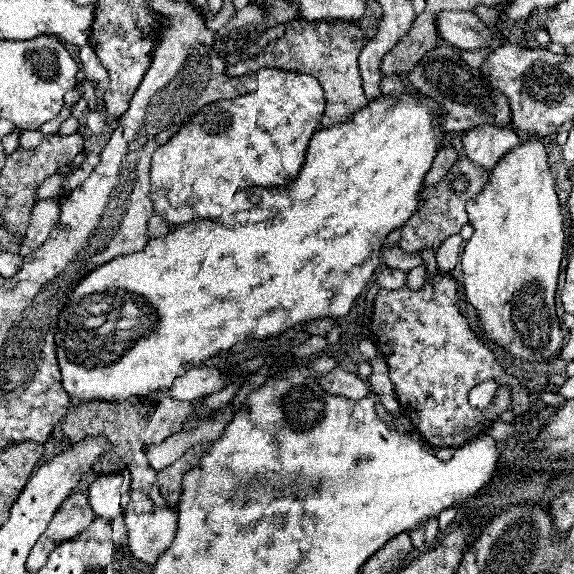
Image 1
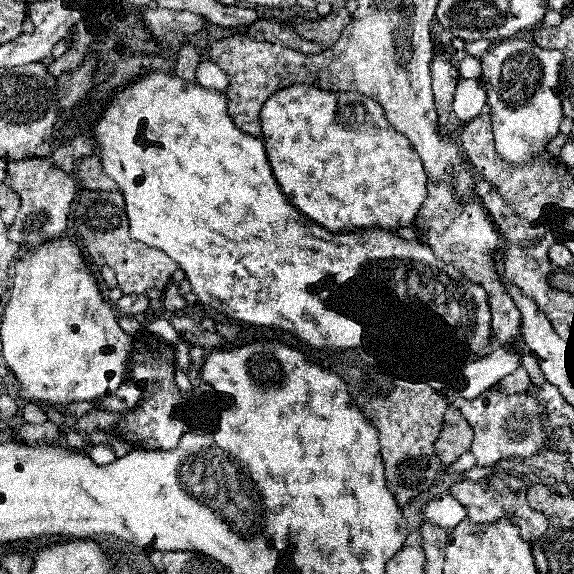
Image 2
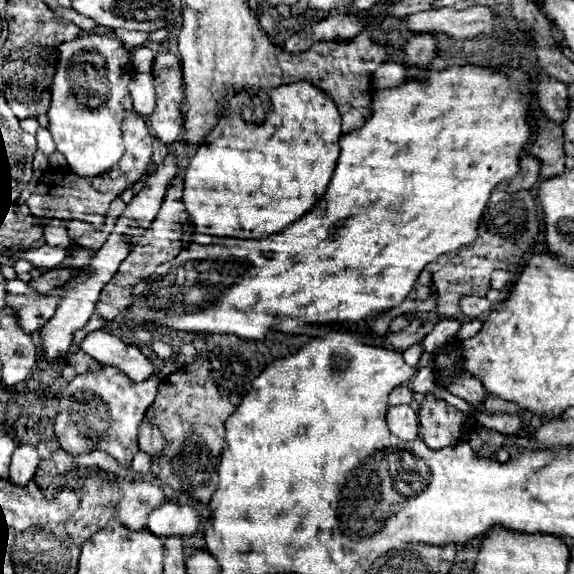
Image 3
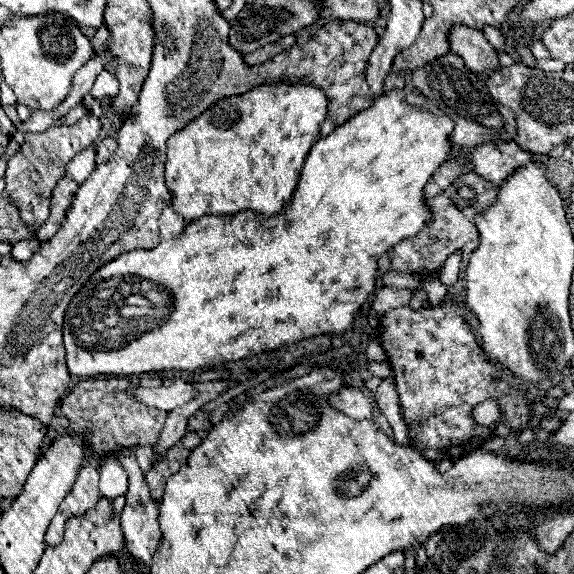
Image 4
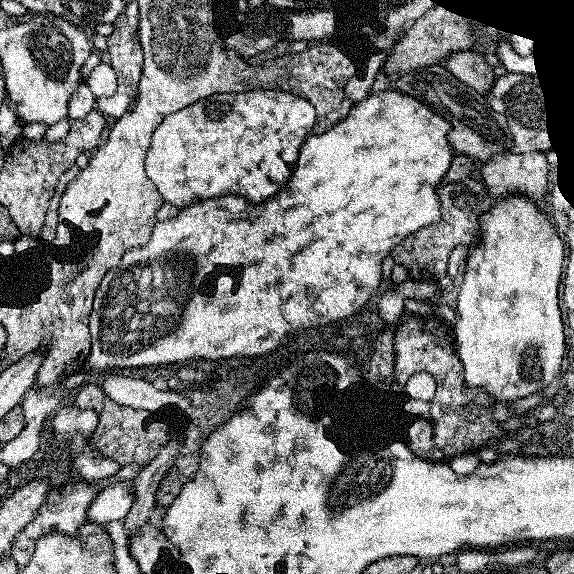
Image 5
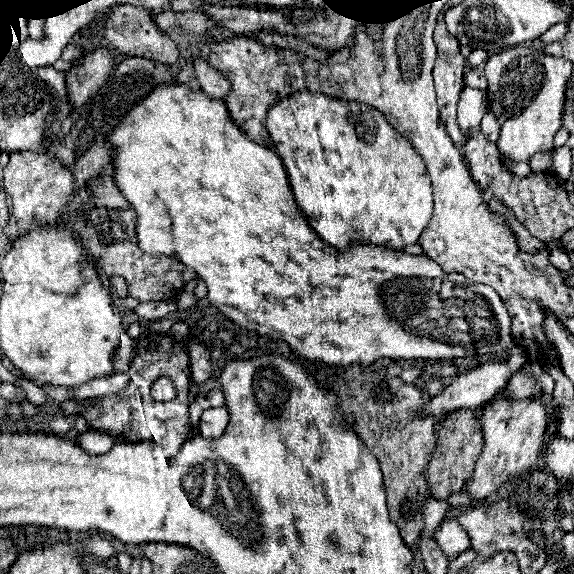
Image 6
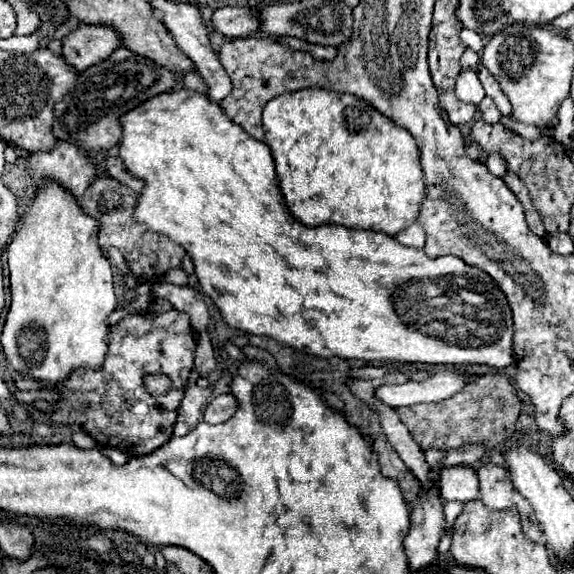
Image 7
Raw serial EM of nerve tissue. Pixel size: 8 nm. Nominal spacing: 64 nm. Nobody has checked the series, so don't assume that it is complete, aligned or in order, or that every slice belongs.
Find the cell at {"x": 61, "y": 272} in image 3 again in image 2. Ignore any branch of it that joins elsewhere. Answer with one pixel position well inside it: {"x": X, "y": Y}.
{"x": 561, "y": 280}

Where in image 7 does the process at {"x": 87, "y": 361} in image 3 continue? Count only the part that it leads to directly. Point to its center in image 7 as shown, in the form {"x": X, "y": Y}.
{"x": 483, "y": 412}

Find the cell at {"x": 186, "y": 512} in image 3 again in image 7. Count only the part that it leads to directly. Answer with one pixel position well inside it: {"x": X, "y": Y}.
{"x": 458, "y": 484}

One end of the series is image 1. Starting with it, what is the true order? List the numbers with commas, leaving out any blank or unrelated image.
1, 4, 7, 5, 6, 2, 3

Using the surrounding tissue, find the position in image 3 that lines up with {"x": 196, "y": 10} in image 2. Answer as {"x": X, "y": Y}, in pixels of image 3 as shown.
{"x": 408, "y": 11}

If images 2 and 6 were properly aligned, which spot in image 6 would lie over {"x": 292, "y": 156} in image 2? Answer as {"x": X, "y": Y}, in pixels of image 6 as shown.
{"x": 309, "y": 174}

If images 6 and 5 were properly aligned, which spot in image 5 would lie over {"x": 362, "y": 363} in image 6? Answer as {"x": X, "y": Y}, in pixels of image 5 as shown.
{"x": 217, "y": 355}

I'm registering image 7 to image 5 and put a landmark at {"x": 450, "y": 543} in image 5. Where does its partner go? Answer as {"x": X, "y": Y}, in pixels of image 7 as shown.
{"x": 128, "y": 532}

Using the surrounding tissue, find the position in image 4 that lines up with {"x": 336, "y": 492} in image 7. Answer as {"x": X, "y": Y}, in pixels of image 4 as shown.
{"x": 219, "y": 489}

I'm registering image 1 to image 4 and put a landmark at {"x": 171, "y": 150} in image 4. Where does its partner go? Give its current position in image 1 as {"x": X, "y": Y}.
{"x": 158, "y": 159}

